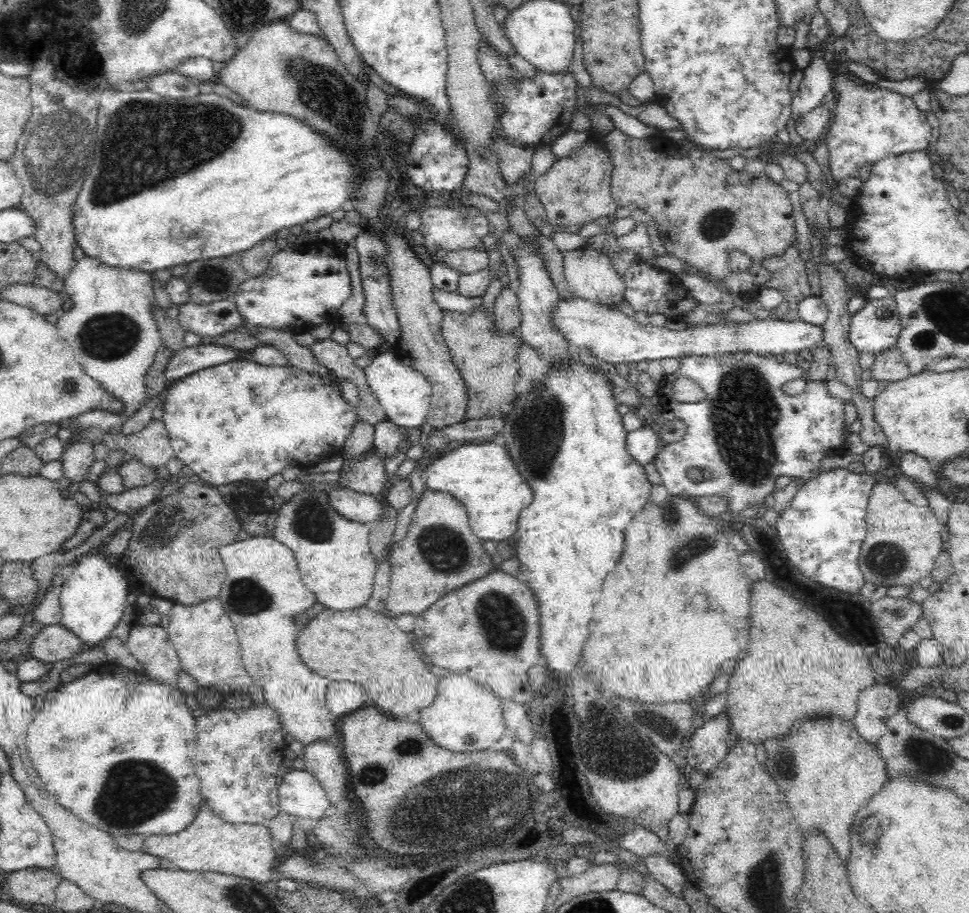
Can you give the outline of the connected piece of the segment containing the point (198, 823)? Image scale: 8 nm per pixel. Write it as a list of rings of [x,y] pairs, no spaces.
[[[202,800],[194,821],[176,834],[154,834],[147,837],[141,852],[158,858],[166,858],[175,868],[188,872],[224,872],[240,878],[267,883],[272,880],[275,858],[275,841],[269,827],[260,824],[232,824],[217,816]]]

